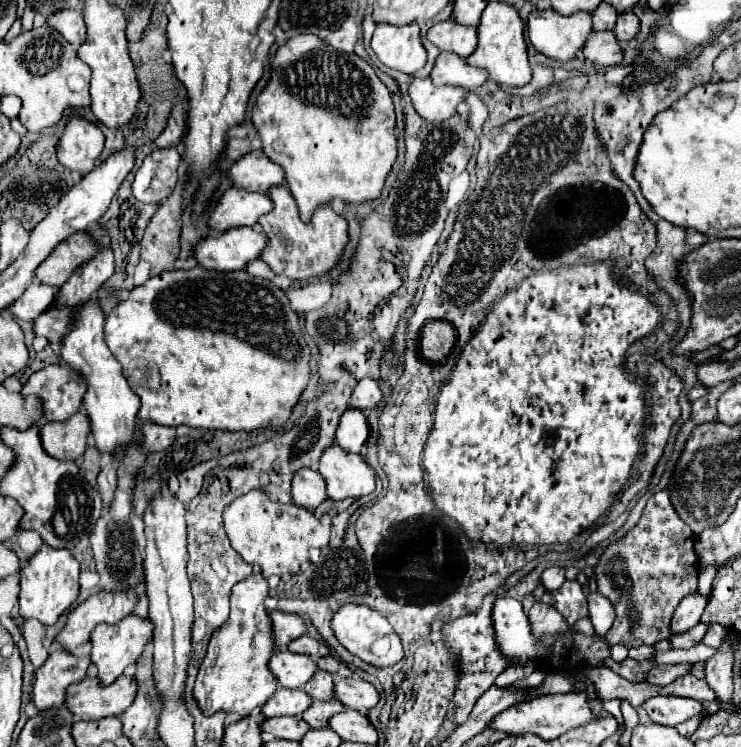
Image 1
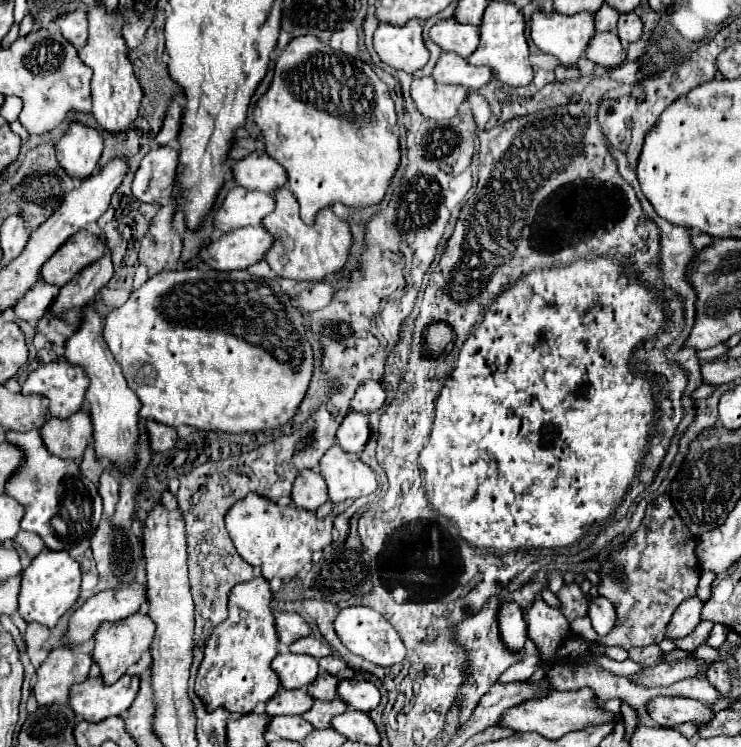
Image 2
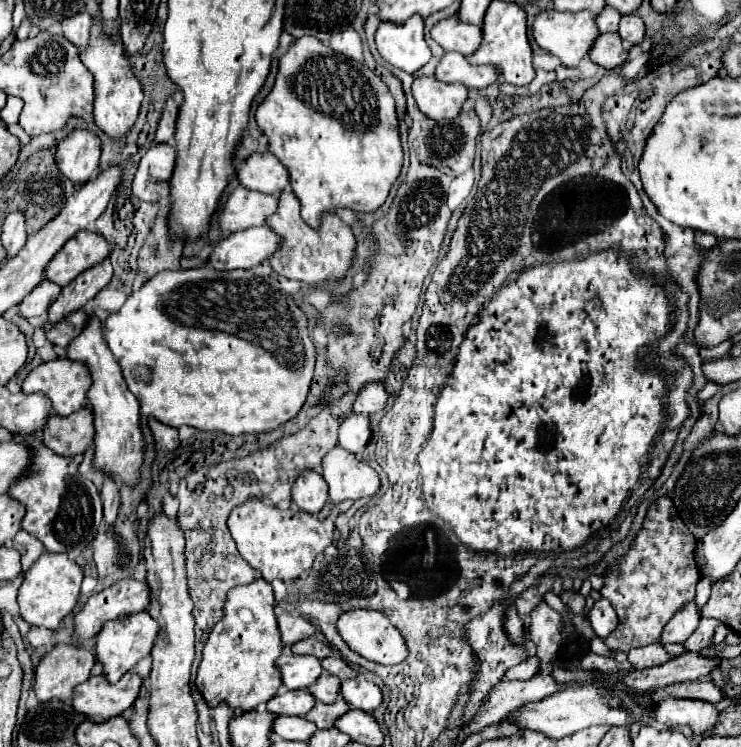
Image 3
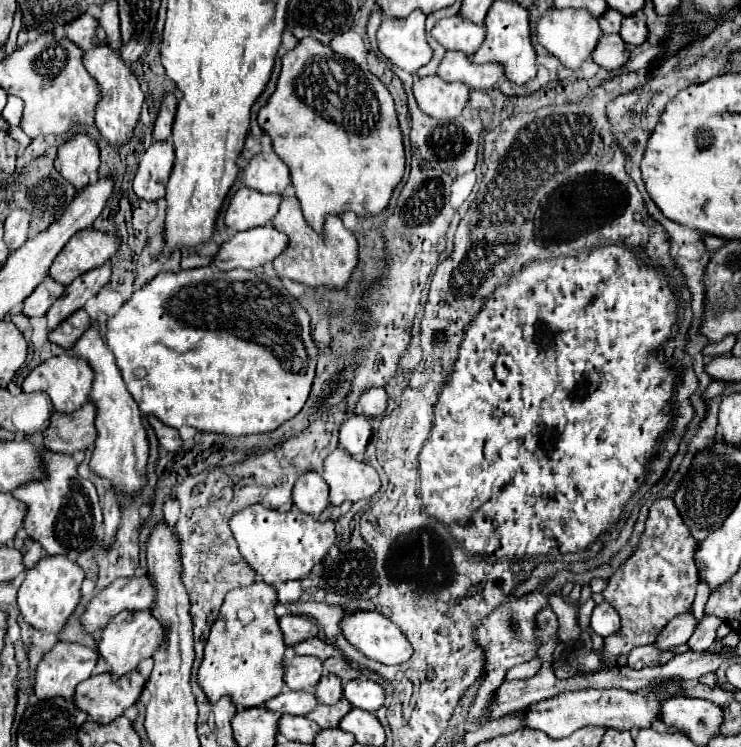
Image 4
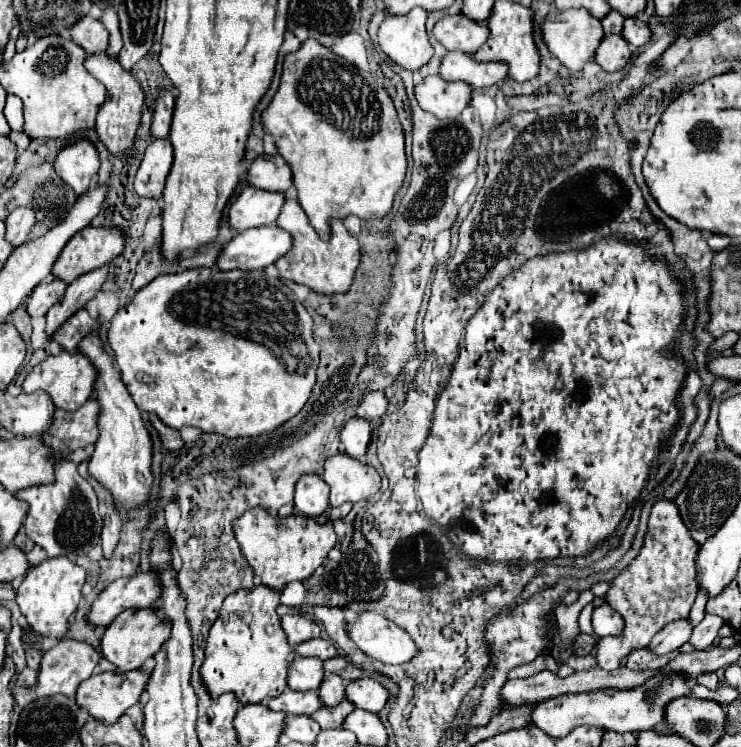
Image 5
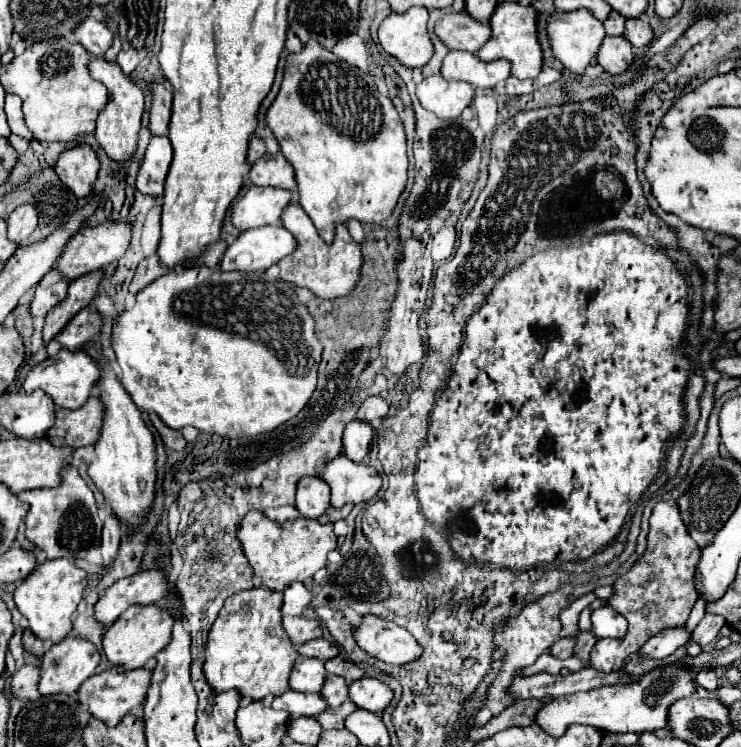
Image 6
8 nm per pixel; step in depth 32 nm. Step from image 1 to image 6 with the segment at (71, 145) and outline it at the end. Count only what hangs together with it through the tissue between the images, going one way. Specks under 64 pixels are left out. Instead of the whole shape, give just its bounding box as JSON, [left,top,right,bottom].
[54,144,100,198]

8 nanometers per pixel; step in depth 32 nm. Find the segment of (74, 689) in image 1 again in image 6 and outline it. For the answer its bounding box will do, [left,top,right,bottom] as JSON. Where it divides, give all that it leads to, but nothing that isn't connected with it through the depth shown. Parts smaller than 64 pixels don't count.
[78,668,152,726]

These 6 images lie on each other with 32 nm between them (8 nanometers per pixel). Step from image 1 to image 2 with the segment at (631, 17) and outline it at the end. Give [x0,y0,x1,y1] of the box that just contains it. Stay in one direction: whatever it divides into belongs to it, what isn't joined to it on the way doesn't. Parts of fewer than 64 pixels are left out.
[618,12,642,44]

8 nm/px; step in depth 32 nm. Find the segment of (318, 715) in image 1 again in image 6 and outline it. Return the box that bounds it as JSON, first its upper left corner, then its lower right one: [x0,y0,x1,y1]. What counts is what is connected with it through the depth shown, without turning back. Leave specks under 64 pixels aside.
[314,700,356,730]

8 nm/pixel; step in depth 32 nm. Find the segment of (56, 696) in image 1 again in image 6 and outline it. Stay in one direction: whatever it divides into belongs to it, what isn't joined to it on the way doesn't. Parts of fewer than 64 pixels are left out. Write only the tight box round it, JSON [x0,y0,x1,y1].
[38,636,100,696]

